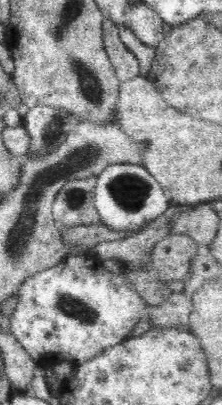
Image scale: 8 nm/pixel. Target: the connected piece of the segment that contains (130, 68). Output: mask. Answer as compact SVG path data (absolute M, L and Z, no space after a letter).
M104 18L102 22L102 41L121 82L141 76L140 62L136 59L136 55L124 46L119 35L119 26L109 18Z

